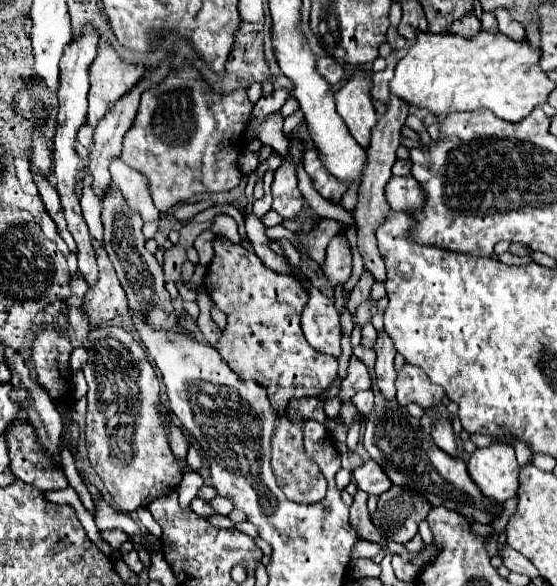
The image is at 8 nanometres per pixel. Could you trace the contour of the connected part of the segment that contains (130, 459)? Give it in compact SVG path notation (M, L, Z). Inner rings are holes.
M95 326L89 332L87 354L89 360L83 366L83 374L89 384L85 428L89 460L109 490L113 506L119 512L133 512L175 490L183 478L183 468L169 446L163 414L157 408L161 390L159 378L143 346L121 326Z

